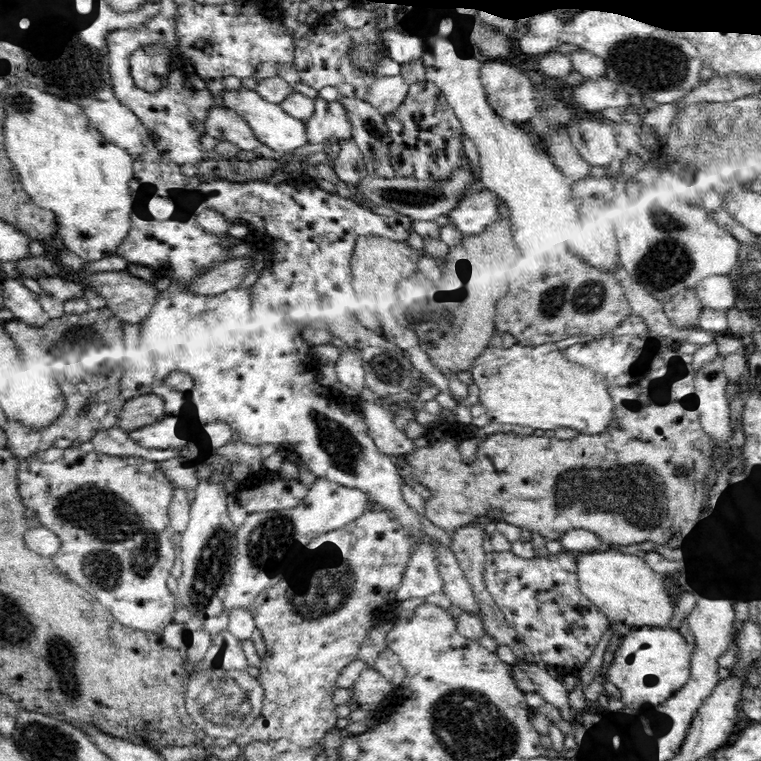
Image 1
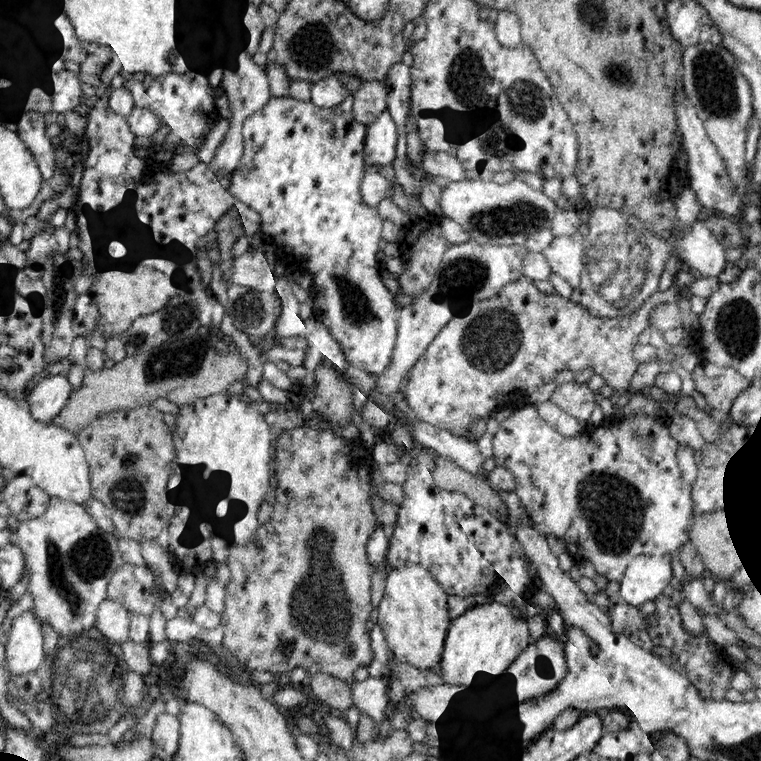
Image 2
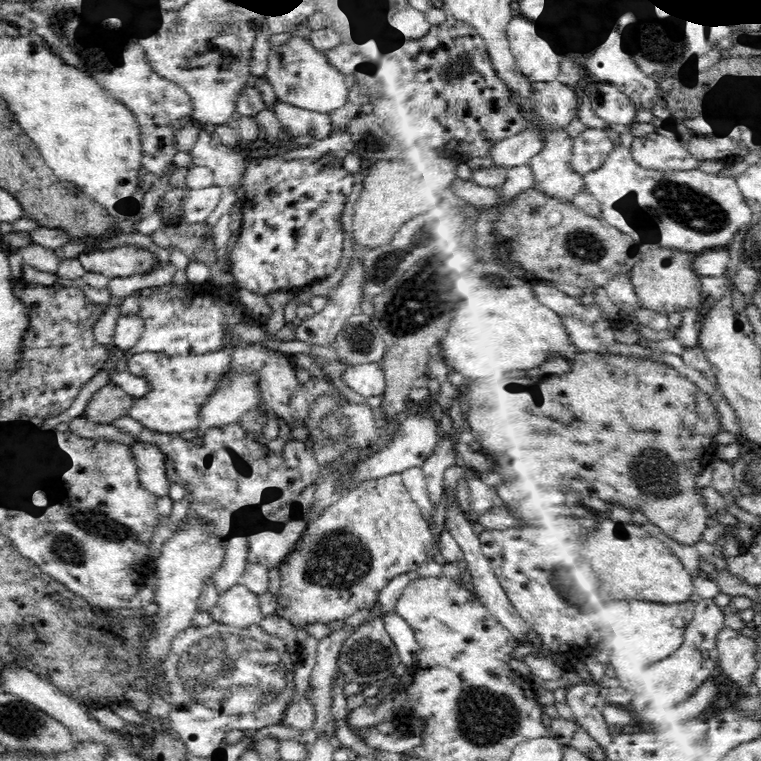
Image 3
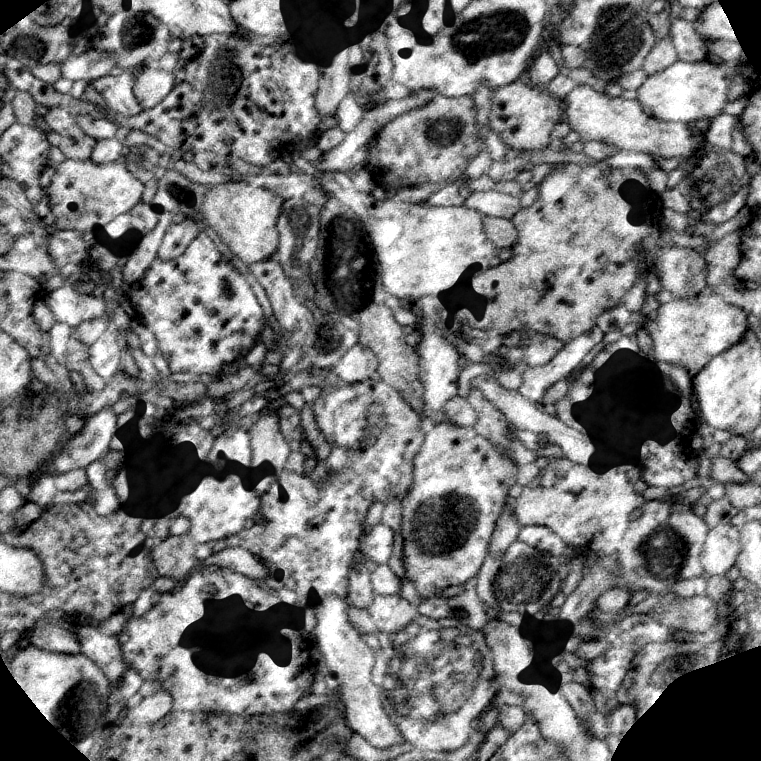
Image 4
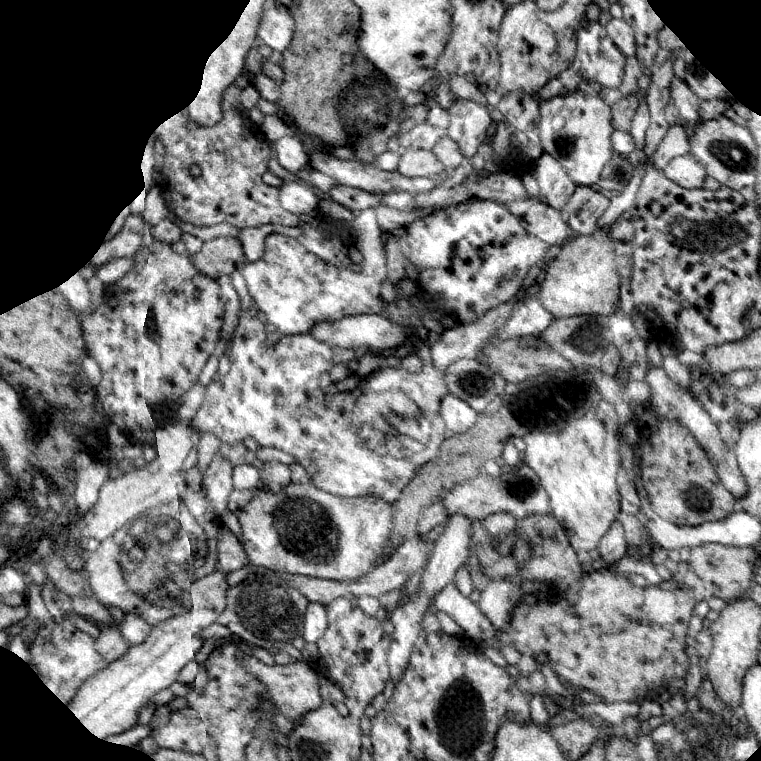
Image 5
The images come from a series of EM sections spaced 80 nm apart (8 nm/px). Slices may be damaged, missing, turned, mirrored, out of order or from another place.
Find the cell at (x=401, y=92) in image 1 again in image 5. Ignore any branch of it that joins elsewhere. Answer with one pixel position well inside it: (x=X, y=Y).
(x=684, y=172)

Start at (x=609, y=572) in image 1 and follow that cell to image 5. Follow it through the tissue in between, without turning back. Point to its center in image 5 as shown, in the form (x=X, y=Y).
(x=526, y=758)

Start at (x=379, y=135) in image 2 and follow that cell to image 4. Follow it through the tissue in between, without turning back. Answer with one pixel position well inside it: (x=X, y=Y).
(x=217, y=497)

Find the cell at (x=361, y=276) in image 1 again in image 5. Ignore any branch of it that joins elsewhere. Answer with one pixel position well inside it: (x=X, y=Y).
(x=581, y=278)

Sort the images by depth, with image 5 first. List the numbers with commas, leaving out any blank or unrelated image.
5, 4, 3, 2, 1

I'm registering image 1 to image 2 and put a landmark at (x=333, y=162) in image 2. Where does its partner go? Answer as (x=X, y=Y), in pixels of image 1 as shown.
(x=204, y=385)

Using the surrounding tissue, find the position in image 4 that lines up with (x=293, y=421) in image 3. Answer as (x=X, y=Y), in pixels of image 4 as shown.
(x=322, y=445)

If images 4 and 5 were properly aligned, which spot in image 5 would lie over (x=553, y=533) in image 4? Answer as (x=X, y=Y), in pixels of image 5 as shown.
(x=318, y=634)

